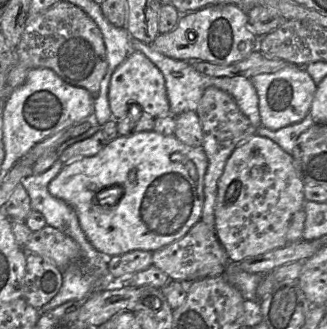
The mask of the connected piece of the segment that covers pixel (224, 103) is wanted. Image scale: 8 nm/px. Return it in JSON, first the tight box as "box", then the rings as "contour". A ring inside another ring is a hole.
{"box":[196,87,257,228],"contour":[[[208,87],[204,91],[196,112],[202,126],[202,147],[208,160],[208,166],[204,176],[204,204],[201,220],[215,228],[215,204],[218,181],[233,150],[240,143],[255,135],[257,128],[243,114],[232,96],[216,87]]]}

